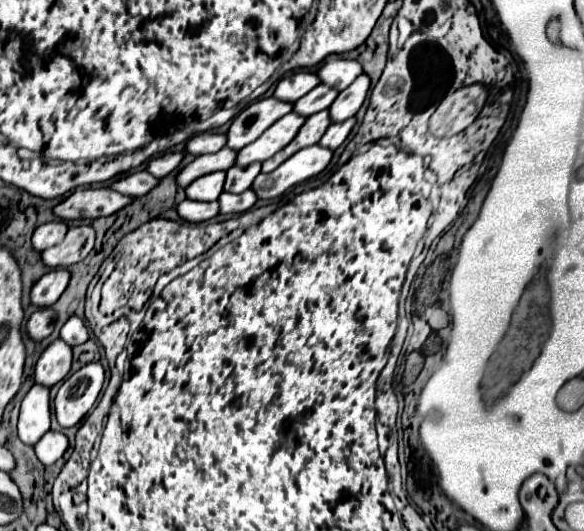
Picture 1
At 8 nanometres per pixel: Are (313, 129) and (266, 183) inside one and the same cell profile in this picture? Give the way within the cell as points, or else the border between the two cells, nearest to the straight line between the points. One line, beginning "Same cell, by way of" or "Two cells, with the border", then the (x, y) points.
Two cells, with the border (261, 173), (273, 172), (280, 164), (288, 160), (290, 156), (298, 152), (298, 150), (303, 150), (319, 143)

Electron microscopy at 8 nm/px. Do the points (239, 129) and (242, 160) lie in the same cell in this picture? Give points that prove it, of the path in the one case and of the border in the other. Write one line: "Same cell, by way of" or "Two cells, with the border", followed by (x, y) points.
Two cells, with the border (238, 151), (248, 146), (248, 144), (254, 143), (254, 140), (259, 139), (259, 137), (261, 135), (264, 135), (264, 132), (267, 131)

